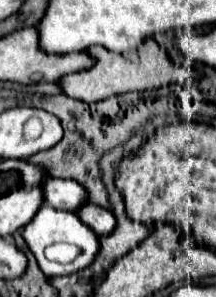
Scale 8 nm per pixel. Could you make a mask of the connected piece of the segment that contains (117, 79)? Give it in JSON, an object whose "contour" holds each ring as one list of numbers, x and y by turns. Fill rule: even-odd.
{"contour":[[145,43,145,47,141,49,137,61,131,59,129,55,123,53,113,53,107,51,105,47,89,47,89,53,97,59,97,63,87,69,87,71,79,71,73,75,65,75,61,79,61,87,63,91,73,97,73,99,81,99,81,101,101,101,107,99,111,95,121,95,121,93,129,93,129,91,145,91,145,89,157,89,161,87,163,79,171,79,177,77,173,71,177,71,177,65,171,63,169,57,163,57,165,53,161,53,161,45,159,43],[161,61,167,61,165,65,161,65]]}

